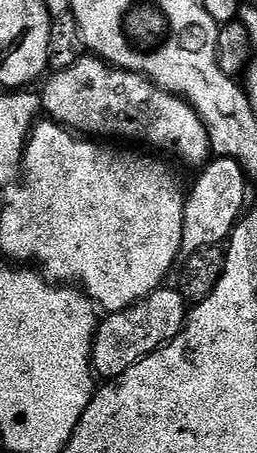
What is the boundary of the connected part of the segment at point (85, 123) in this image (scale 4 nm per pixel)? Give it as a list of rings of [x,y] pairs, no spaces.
[[[83,56],[71,68],[50,73],[48,78],[49,83],[39,90],[42,111],[65,129],[90,140],[122,138],[125,142],[142,142],[145,146],[154,146],[155,149],[166,150],[169,154],[177,153],[187,165],[197,166],[196,168],[204,167],[205,163],[210,161],[209,130],[201,117],[184,98],[160,90],[151,79],[144,78],[142,74],[110,66],[96,56]]]

